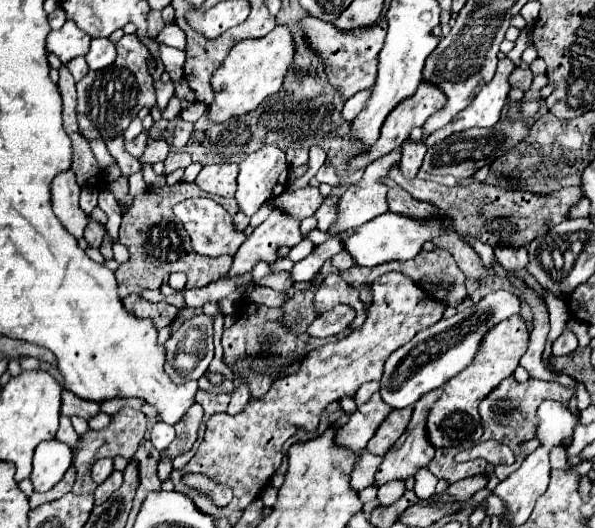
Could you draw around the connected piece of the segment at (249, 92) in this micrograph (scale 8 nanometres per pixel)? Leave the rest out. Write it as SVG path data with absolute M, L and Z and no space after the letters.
M276 25L266 37L260 39L244 39L236 43L212 77L212 89L216 93L214 103L210 105L210 119L220 123L230 119L232 115L244 115L254 111L266 97L280 91L286 73L292 67L296 53L296 43L288 25Z

